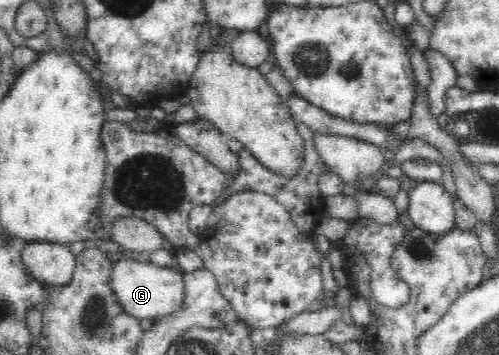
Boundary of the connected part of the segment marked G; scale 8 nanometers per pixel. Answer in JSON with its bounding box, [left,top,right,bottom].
[109,258,184,325]

